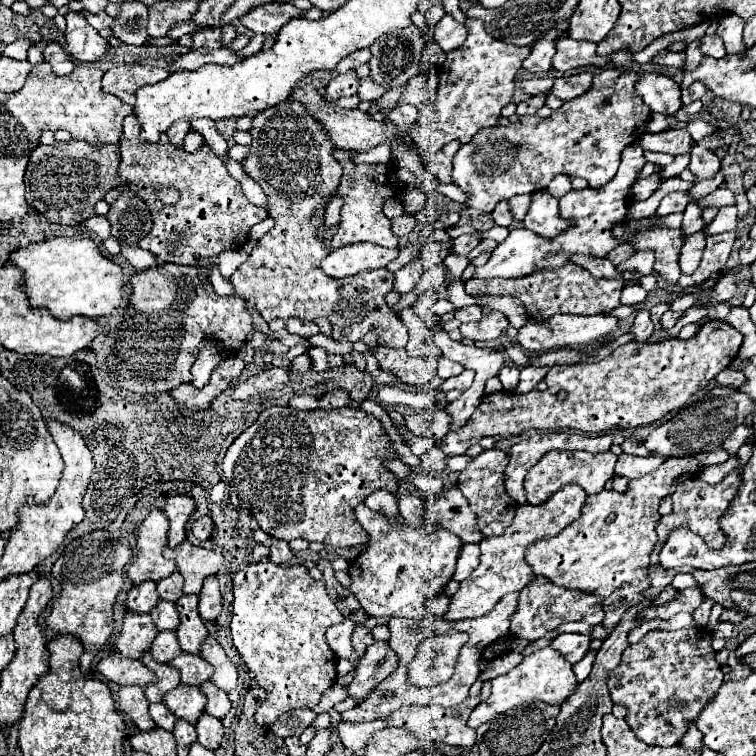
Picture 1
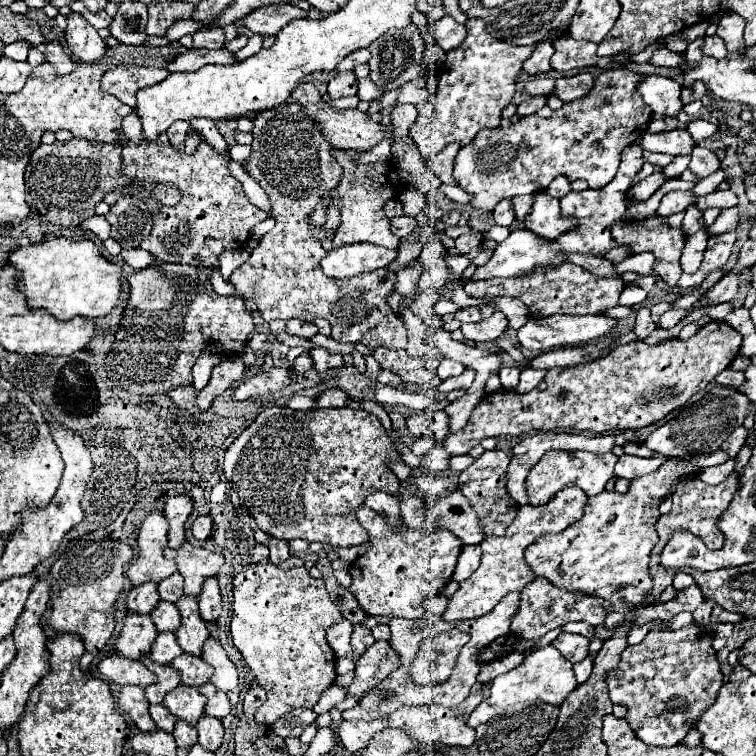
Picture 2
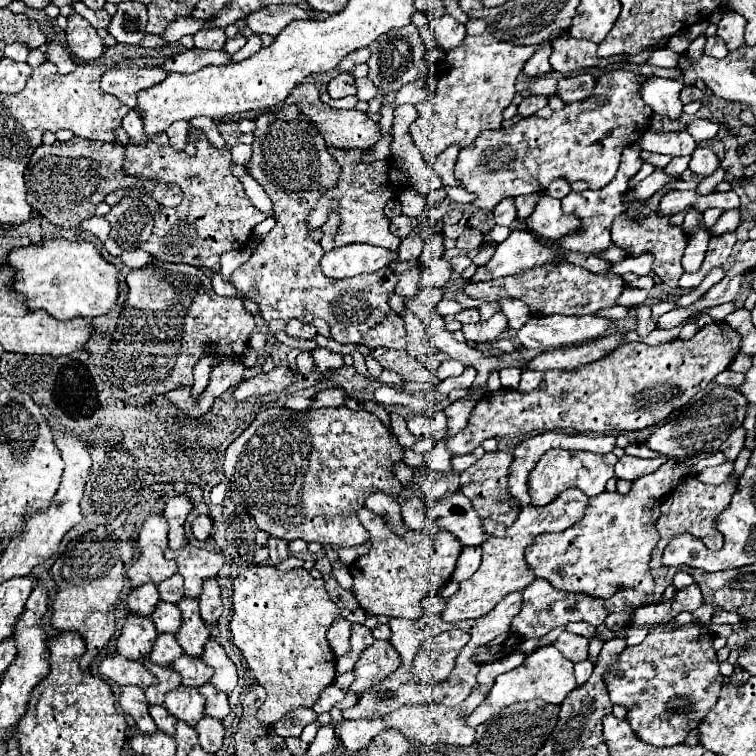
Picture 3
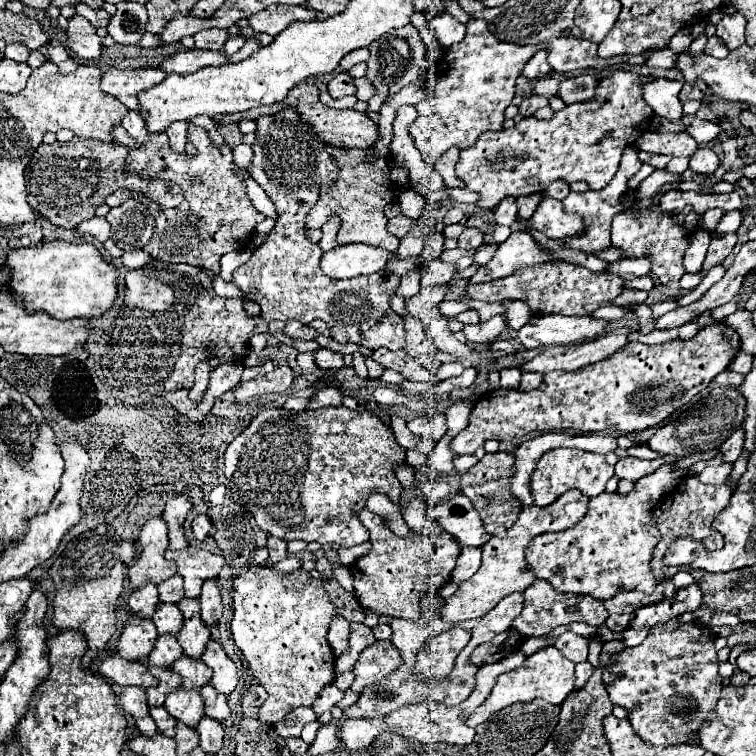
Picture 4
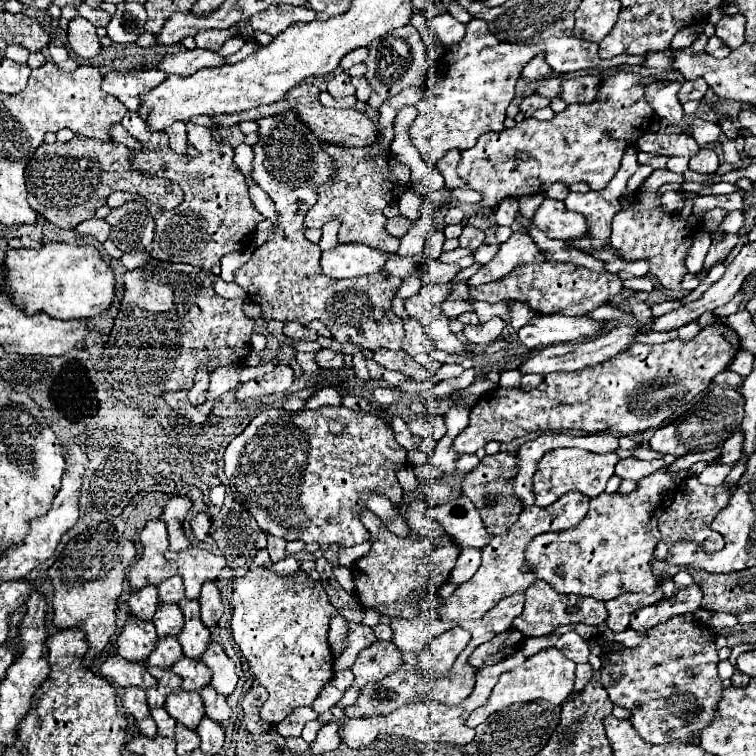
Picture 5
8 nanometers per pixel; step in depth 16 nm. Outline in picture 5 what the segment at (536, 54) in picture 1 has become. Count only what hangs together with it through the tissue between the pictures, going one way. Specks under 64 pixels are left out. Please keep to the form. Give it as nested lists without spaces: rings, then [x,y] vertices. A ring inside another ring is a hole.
[[[534,58],[530,60],[524,70],[522,70],[522,78],[530,80],[530,82],[536,82],[536,80],[544,80],[550,76],[550,68],[548,64],[542,60],[542,58]]]

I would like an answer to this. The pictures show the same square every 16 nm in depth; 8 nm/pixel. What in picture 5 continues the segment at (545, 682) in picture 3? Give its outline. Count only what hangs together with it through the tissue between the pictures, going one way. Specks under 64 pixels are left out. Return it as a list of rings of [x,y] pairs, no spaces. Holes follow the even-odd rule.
[[[548,648],[548,650],[542,650],[542,652],[526,658],[526,662],[520,668],[514,668],[514,670],[510,670],[510,672],[506,672],[506,674],[500,676],[498,684],[492,690],[492,696],[490,696],[488,704],[482,706],[482,708],[476,708],[468,716],[466,726],[476,728],[492,712],[498,712],[498,710],[506,708],[506,706],[512,706],[514,702],[532,702],[532,700],[538,700],[540,698],[540,700],[546,700],[546,702],[552,702],[552,704],[562,704],[562,700],[574,688],[574,668],[576,668],[576,664],[572,660],[568,660],[556,648]]]

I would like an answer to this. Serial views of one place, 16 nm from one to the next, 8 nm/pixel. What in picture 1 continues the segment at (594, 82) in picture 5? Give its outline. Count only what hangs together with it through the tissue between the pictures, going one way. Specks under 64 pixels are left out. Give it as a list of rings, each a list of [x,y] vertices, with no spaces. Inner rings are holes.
[[[580,72],[576,76],[562,76],[562,78],[556,78],[554,88],[550,90],[548,96],[556,96],[556,98],[568,102],[568,100],[574,100],[576,96],[582,96],[584,92],[588,92],[588,86],[592,86],[590,72]]]

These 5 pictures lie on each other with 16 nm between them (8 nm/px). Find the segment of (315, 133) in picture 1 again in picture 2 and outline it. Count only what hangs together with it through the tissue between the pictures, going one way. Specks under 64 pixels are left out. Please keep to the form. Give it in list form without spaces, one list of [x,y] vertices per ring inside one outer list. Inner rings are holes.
[[[280,104],[278,108],[264,110],[254,118],[254,142],[252,142],[252,156],[246,162],[246,172],[264,188],[272,202],[272,216],[276,220],[276,226],[260,240],[260,244],[252,250],[252,256],[242,264],[230,278],[230,282],[236,286],[238,296],[256,302],[260,316],[270,322],[274,318],[290,320],[298,318],[302,322],[312,322],[314,318],[324,318],[332,326],[332,338],[336,342],[362,342],[368,348],[386,346],[392,350],[406,346],[406,328],[402,318],[392,312],[392,308],[386,304],[386,298],[390,292],[394,292],[396,274],[388,268],[381,268],[376,272],[366,272],[344,279],[328,278],[322,268],[320,260],[326,254],[320,240],[312,238],[314,228],[308,224],[308,216],[312,208],[320,202],[320,196],[324,192],[330,192],[336,188],[340,180],[340,164],[330,154],[330,144],[324,140],[318,126],[304,114],[304,110],[298,104]]]

